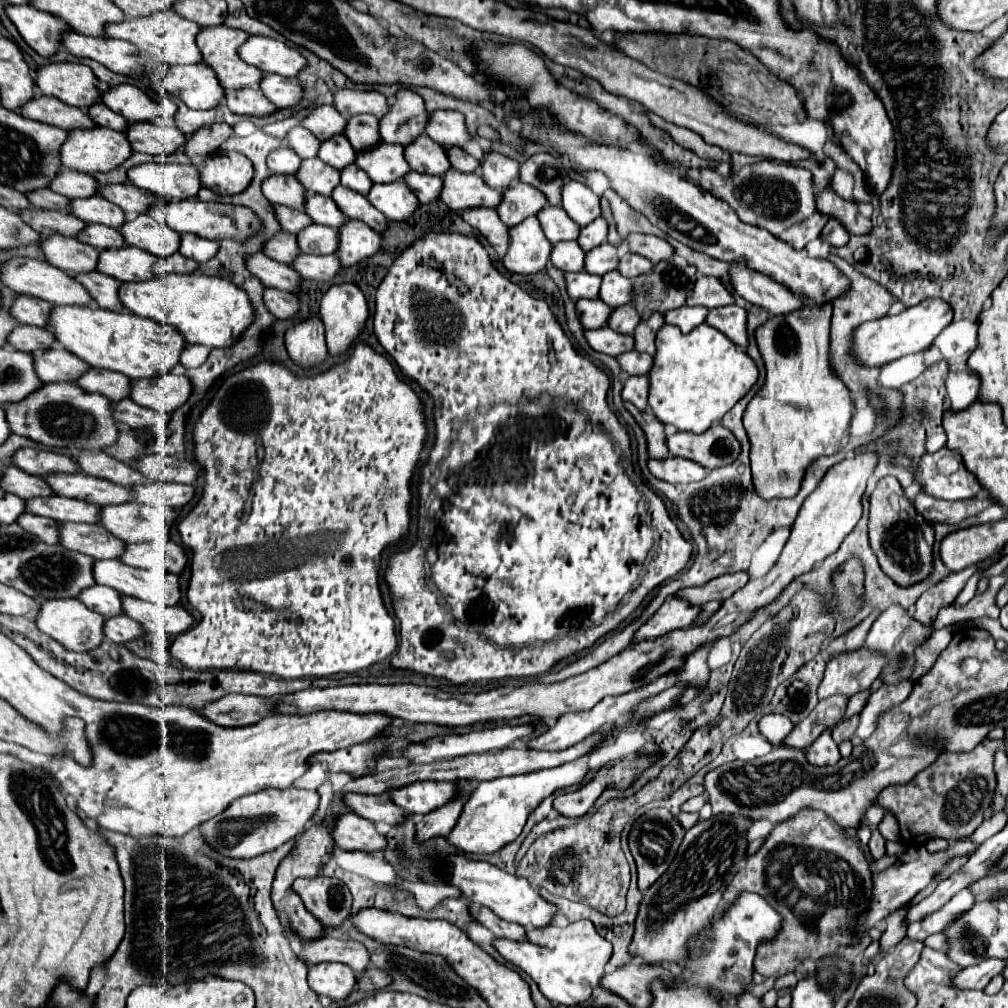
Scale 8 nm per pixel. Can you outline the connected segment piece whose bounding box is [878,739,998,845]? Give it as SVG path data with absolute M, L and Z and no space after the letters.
M984 739L968 753L942 753L928 769L920 771L912 781L880 791L880 805L890 809L900 825L900 839L904 845L926 843L932 837L952 839L970 835L982 823L984 809L992 803L996 777L994 777L994 751L996 741Z

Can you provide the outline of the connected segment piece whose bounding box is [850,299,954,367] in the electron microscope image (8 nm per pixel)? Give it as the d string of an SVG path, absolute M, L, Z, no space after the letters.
M928 299L914 307L908 307L906 311L898 315L886 315L884 319L876 319L872 323L864 323L864 327L856 329L856 335L852 337L850 357L862 365L862 367L878 367L884 363L890 363L894 359L900 359L910 353L920 353L928 349L932 339L952 321L952 309L948 303L940 299Z

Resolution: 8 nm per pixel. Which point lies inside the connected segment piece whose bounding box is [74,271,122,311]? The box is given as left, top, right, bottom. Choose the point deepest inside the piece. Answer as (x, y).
(104, 290)

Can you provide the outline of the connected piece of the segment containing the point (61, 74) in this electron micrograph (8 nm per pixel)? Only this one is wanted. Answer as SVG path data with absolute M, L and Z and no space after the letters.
M48 63L36 69L36 87L66 105L86 109L100 99L96 77L90 67L82 63Z

